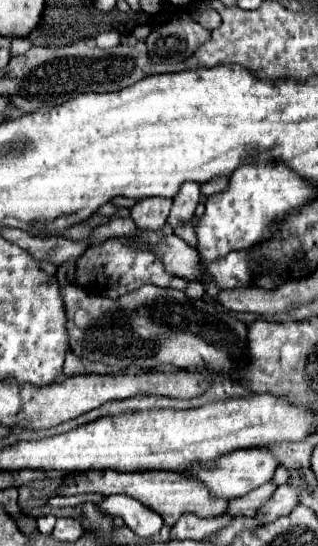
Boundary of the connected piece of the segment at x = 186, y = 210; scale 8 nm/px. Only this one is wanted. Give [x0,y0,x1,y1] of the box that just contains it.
[168,181,200,227]

